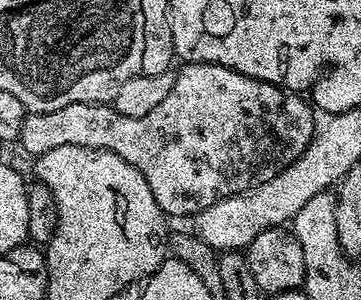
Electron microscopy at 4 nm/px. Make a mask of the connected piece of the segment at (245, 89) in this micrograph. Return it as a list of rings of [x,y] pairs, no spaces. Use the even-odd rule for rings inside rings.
[[[186,63],[181,68],[177,70],[172,91],[168,91],[168,96],[153,111],[148,111],[148,115],[120,115],[110,103],[68,103],[68,107],[60,107],[56,111],[27,112],[17,144],[22,145],[23,151],[30,153],[31,158],[44,155],[44,151],[53,151],[55,147],[103,149],[120,155],[124,163],[132,163],[132,167],[144,175],[144,183],[152,187],[152,195],[156,195],[156,203],[167,218],[190,219],[220,199],[254,189],[272,179],[279,171],[287,169],[313,139],[316,132],[315,110],[307,98],[307,102],[302,98],[305,96],[282,89],[279,85],[240,75],[240,71],[232,71],[223,65]]]

